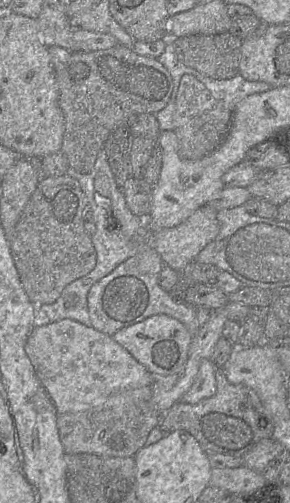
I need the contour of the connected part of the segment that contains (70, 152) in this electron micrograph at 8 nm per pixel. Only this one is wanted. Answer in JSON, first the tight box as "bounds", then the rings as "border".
{"bounds":[56,45,173,174],"border":[[[122,45],[93,52],[73,52],[65,67],[56,73],[58,103],[65,118],[61,152],[67,157],[69,167],[82,174],[93,170],[97,156],[113,130],[127,125],[131,116],[161,111],[167,105],[173,88],[170,73],[157,58],[138,55],[131,48]]]}

